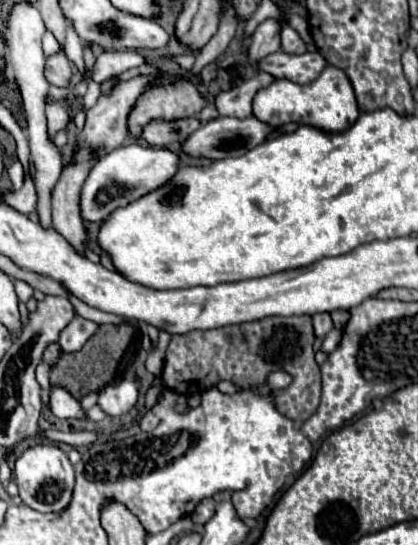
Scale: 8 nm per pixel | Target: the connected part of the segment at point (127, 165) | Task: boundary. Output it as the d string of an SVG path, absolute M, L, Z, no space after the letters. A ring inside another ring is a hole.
M128 144L128 146L120 146L116 150L112 150L110 154L106 154L104 158L100 158L82 190L80 190L80 216L86 222L102 222L106 216L110 216L116 208L126 206L132 200L138 200L140 196L148 194L150 190L160 188L164 182L168 182L178 170L178 154L170 152L170 150L152 150L152 148L144 148L140 144ZM112 184L118 184L118 192L112 192ZM100 190L110 190L110 200L106 204L96 204L96 194Z

